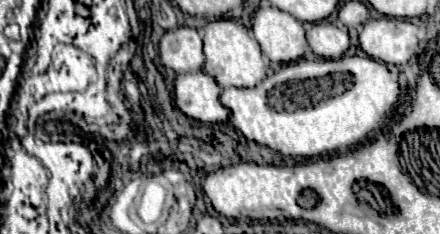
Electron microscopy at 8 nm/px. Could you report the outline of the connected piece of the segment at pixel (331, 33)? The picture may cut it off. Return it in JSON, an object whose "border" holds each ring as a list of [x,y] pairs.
{"border":[[[306,22],[304,28],[306,28],[306,38],[312,52],[322,58],[340,58],[350,48],[348,32],[340,30],[332,22],[322,22],[322,24]]]}

